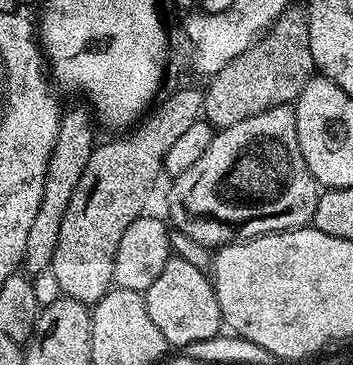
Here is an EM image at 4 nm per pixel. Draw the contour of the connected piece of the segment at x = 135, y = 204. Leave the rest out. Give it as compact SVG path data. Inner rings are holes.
M180 89L131 131L93 148L90 163L86 163L86 171L82 171L74 195L70 195L70 207L66 207L50 266L63 296L91 307L113 288L114 255L118 255L122 234L147 210L144 208L156 185L156 176L161 176L166 151L174 147L174 139L201 120L203 112L204 89Z

